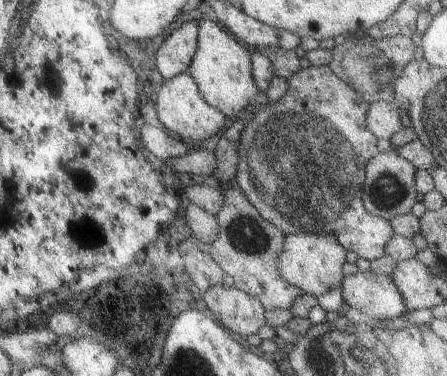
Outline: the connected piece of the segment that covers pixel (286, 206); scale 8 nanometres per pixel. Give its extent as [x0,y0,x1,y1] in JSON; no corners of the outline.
[234,66,394,262]

